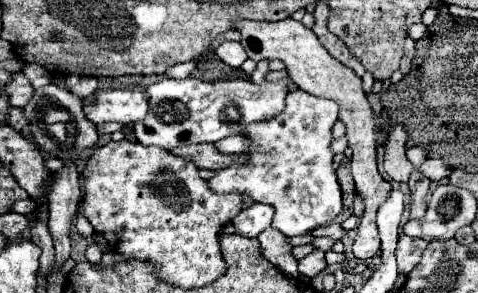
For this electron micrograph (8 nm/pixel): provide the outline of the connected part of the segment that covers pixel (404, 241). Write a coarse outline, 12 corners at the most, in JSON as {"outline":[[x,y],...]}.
{"outline":[[400,236],[398,272],[408,276],[428,242]]}

